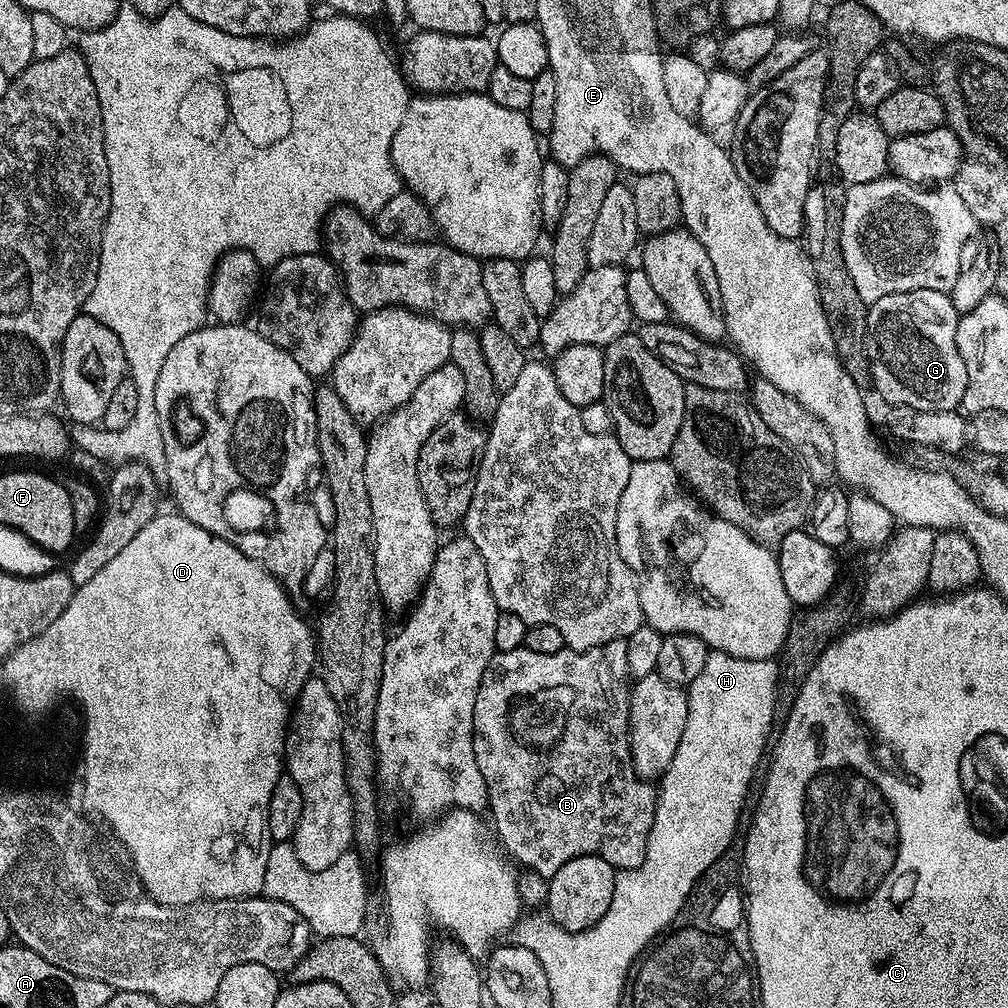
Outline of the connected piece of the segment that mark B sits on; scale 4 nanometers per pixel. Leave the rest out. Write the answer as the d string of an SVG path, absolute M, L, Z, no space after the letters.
M615 639L614 642L603 644L600 647L592 647L590 651L574 651L565 648L558 654L539 654L522 647L518 650L497 652L492 656L491 662L487 664L487 668L483 672L474 704L472 741L474 742L475 761L486 782L488 810L496 819L495 835L496 832L500 835L500 840L504 843L505 848L503 851L517 865L520 863L521 869L551 878L558 870L562 870L562 866L566 862L579 856L600 856L617 870L642 866L642 858L646 858L646 842L650 838L650 830L654 826L658 792L653 783L641 779L633 769L632 751L629 746L631 687L627 683L618 685L621 676L623 678L626 672L623 665L627 645L627 640Z

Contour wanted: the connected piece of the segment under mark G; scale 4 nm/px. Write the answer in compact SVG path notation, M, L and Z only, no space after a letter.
M910 290L902 294L886 294L886 298L878 298L871 301L868 310L868 334L866 343L868 345L868 361L872 371L872 388L882 399L885 405L891 406L901 404L902 406L914 406L914 410L956 410L960 408L962 398L966 394L966 362L962 362L962 354L958 354L958 342L956 331L961 313L954 310L954 302L951 295L938 290Z

